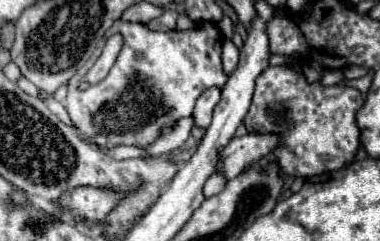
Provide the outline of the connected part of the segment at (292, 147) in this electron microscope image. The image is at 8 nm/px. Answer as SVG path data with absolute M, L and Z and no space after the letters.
M268 66L256 80L256 90L254 98L250 104L250 110L244 118L244 124L250 132L276 132L282 136L282 144L266 158L260 160L260 166L266 166L268 160L276 158L280 162L282 174L286 176L300 176L300 178L312 178L324 172L334 172L350 164L362 146L360 140L360 128L356 124L356 112L364 106L364 96L356 88L340 88L340 86L330 86L324 88L318 82L308 84L306 78L290 68L282 66Z

